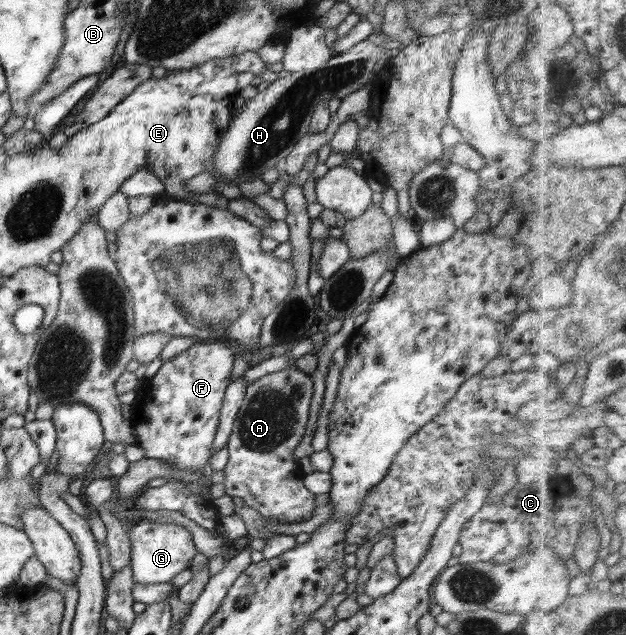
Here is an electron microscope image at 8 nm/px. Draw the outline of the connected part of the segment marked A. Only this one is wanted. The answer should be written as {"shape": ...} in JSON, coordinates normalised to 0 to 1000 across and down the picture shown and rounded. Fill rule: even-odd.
{"shape":[[[470,576],[423,589],[395,608],[361,698],[364,728],[355,761],[363,780],[385,783],[391,795],[423,816],[486,822],[505,803],[503,778],[486,765],[486,745],[468,720],[468,710],[487,687],[500,617],[498,594]]]}

